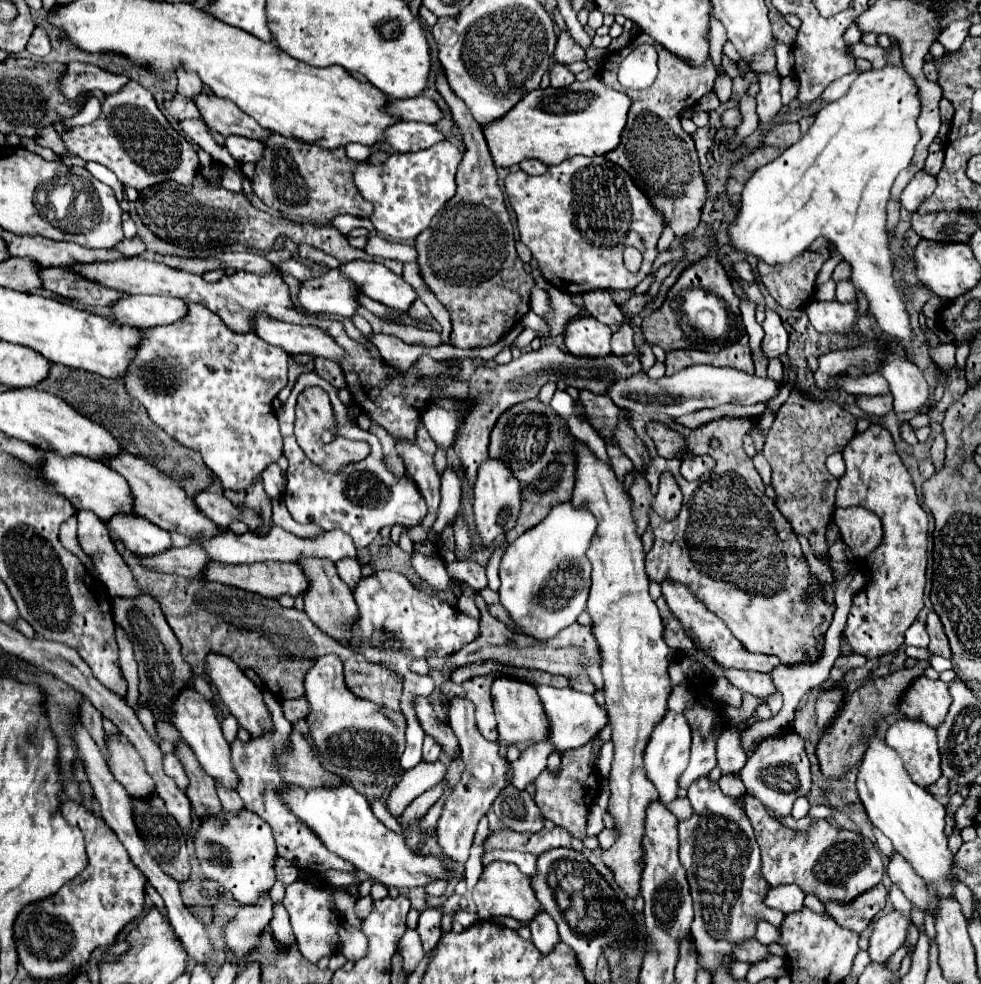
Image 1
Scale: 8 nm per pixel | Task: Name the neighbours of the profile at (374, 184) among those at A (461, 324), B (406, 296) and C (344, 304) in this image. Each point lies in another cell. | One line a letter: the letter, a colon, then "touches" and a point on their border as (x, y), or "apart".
A: touches (446, 200)
B: apart
C: apart

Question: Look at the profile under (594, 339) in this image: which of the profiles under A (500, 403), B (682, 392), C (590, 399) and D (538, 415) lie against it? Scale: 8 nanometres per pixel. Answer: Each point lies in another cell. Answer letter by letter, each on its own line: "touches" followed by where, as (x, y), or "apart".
A: touches (586, 355)
B: apart
C: apart
D: apart

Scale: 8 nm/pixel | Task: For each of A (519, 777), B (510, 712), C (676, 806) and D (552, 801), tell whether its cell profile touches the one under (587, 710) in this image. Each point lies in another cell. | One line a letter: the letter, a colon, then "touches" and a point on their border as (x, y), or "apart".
A: touches (556, 746)
B: touches (543, 710)
C: apart
D: touches (578, 747)

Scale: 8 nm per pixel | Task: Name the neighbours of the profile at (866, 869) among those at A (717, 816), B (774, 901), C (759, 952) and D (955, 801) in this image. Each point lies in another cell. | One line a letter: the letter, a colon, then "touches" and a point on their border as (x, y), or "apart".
A: touches (760, 862)
B: touches (790, 884)
C: apart
D: apart

